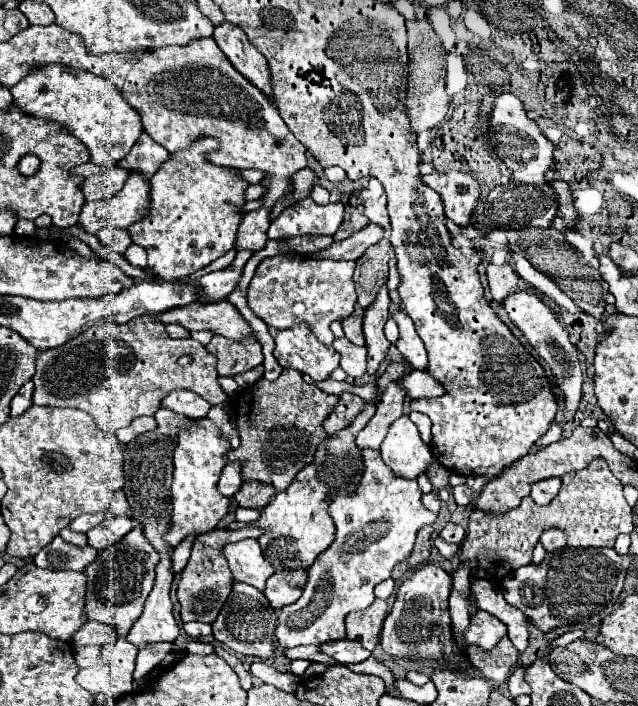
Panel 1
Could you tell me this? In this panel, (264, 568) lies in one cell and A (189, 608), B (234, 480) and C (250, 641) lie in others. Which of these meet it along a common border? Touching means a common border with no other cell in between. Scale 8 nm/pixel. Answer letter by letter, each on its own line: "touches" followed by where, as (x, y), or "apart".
A: touches (226, 557)
B: apart
C: touches (249, 584)

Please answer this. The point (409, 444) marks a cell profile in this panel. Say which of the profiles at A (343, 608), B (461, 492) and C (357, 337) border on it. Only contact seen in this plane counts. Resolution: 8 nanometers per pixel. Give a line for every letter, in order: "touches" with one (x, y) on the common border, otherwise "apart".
A: touches (393, 470)
B: apart
C: apart

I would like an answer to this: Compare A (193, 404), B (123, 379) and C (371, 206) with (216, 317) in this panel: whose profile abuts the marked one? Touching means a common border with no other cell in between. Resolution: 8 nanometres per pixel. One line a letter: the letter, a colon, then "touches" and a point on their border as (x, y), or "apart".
A: apart
B: touches (157, 320)
C: apart

